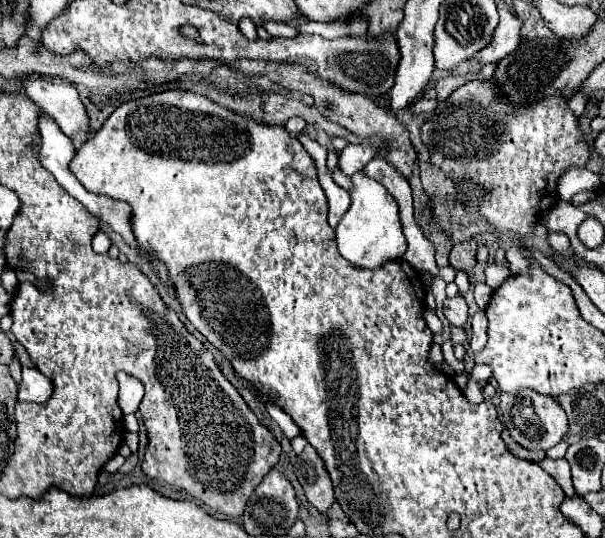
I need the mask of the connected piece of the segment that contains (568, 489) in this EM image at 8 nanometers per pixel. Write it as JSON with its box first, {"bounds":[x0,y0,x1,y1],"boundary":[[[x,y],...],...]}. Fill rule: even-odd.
{"bounds":[539,457,575,495],"boundary":[[[545,457],[541,463],[539,463],[547,473],[553,475],[553,479],[557,479],[557,483],[561,485],[561,489],[565,491],[565,495],[573,495],[575,489],[571,485],[571,469],[569,469],[569,463],[565,457],[561,459],[549,459]]]}

